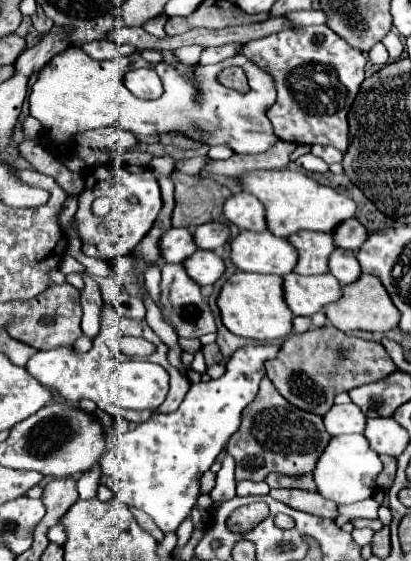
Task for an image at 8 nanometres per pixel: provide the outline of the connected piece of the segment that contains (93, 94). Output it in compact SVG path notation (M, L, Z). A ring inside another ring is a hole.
M67 47L61 55L55 55L41 71L31 89L31 117L41 121L41 141L55 157L73 153L75 135L99 129L117 127L131 131L133 135L163 135L181 133L193 141L205 145L227 145L235 153L263 153L277 143L273 125L267 117L267 109L275 103L277 91L273 79L243 55L225 59L215 65L199 65L193 71L193 81L187 81L169 63L155 65L165 93L159 99L137 99L125 85L125 75L139 67L153 67L139 53L129 57L117 57L111 61L93 61L81 47ZM231 65L239 65L251 87L249 93L233 91L217 81L219 73Z

